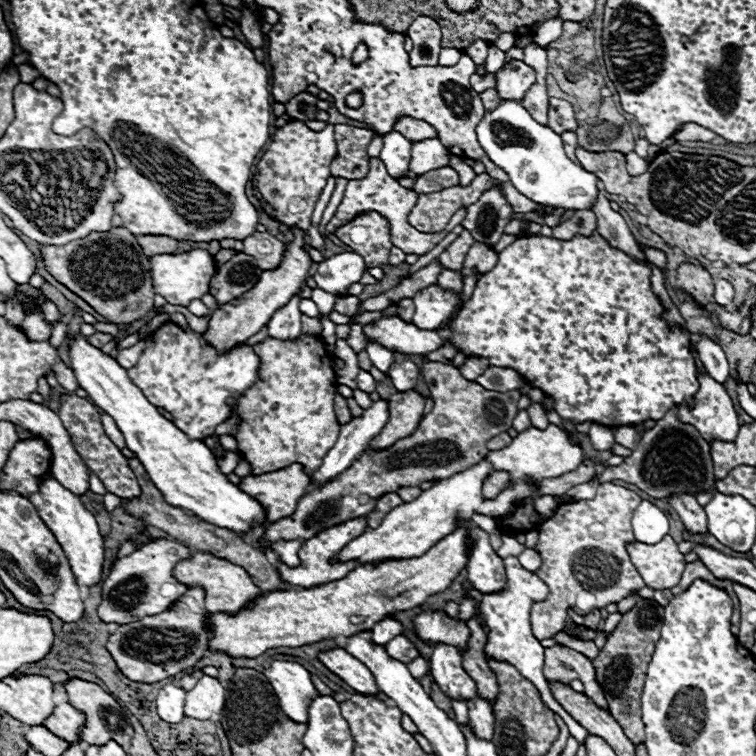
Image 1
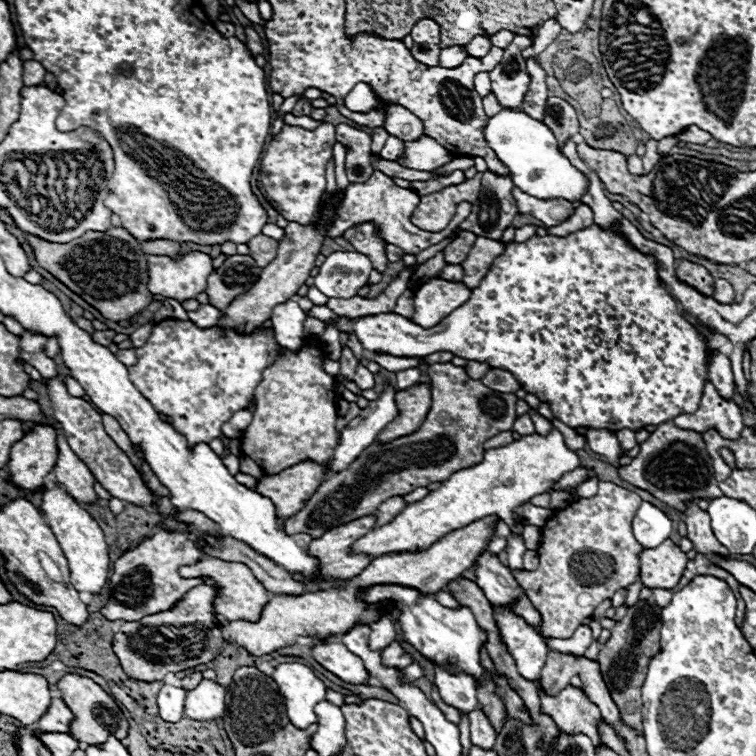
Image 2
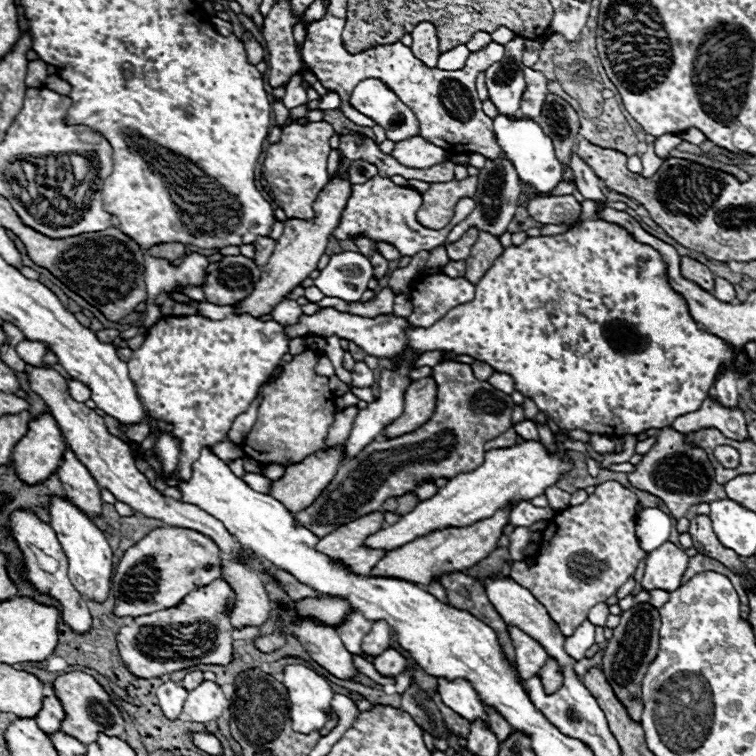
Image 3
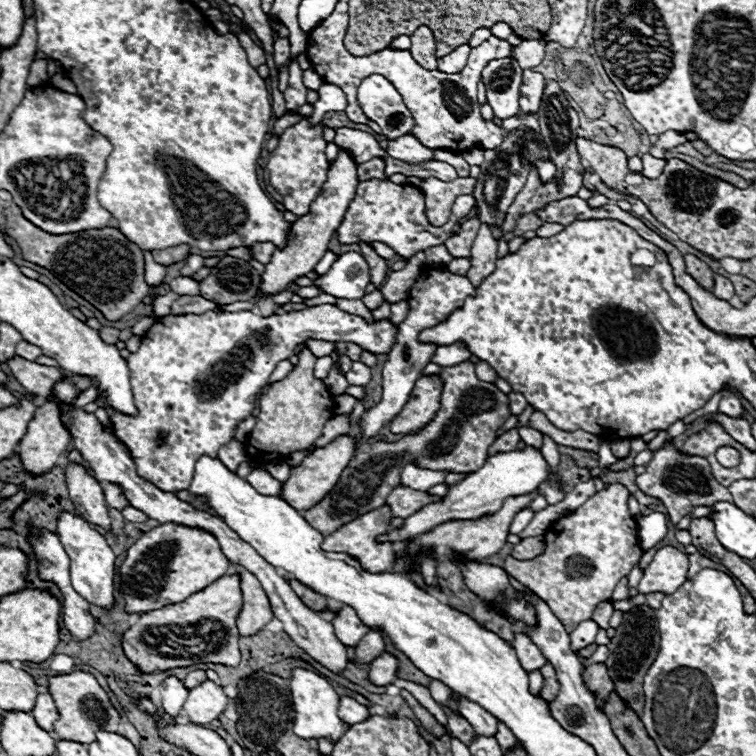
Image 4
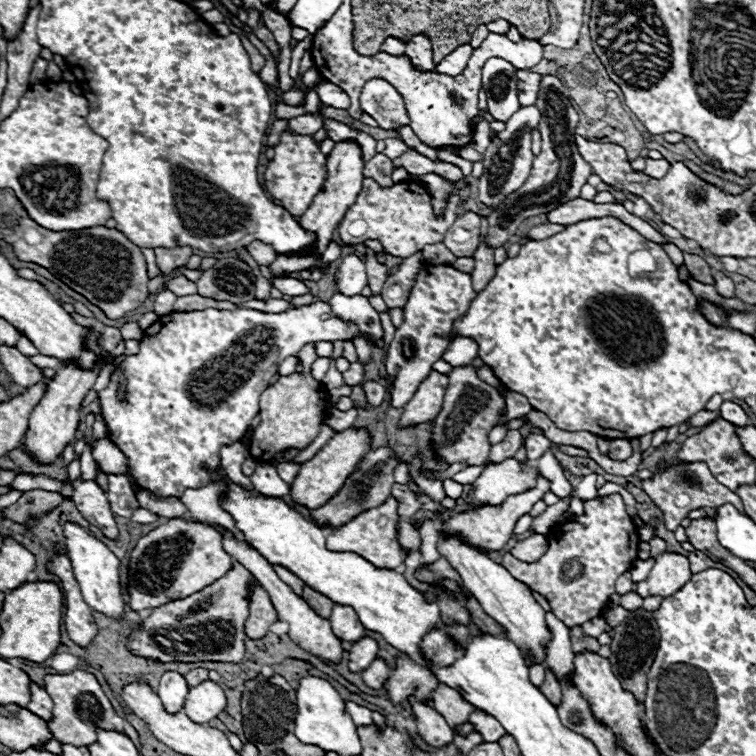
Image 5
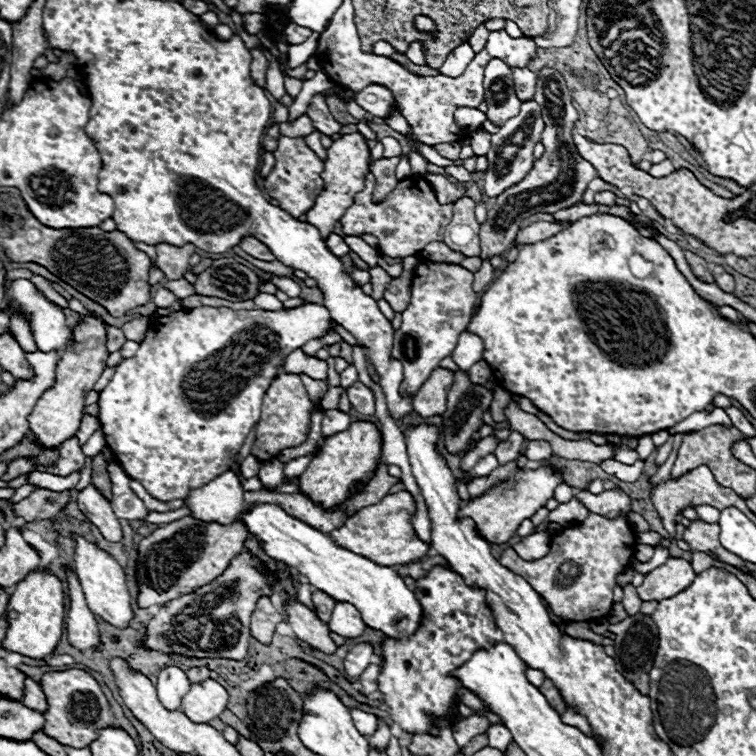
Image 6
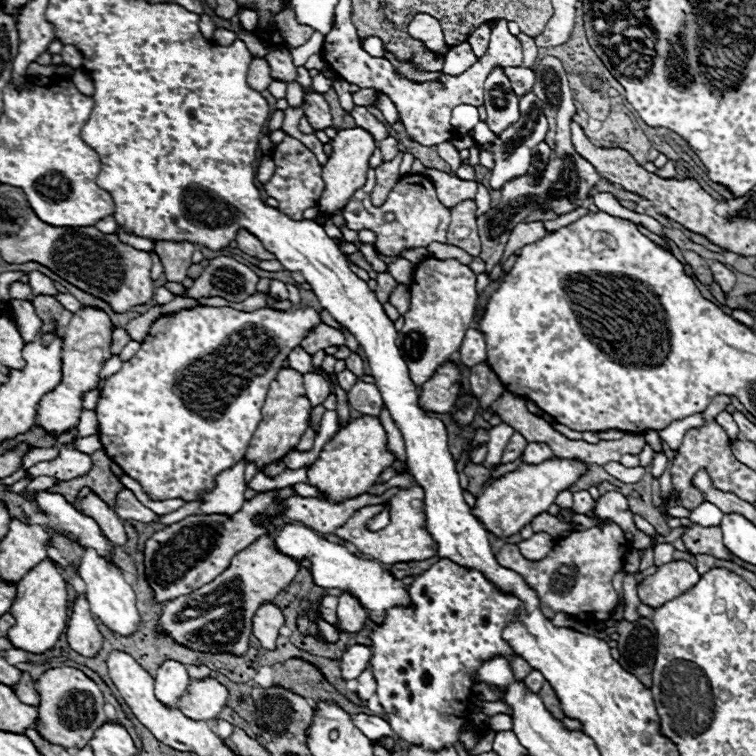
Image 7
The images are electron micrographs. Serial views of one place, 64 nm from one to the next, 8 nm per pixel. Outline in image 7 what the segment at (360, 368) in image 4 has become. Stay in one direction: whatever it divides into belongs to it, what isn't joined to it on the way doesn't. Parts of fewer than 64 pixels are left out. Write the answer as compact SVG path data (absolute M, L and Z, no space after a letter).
M342 370L342 372L338 372L338 374L336 374L336 378L338 378L340 388L342 388L342 390L346 390L346 392L356 384L356 376L354 376L350 370Z

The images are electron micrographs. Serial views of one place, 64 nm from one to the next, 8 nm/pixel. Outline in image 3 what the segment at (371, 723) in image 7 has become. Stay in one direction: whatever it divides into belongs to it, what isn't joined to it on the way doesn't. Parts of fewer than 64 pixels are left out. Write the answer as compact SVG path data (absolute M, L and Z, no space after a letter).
M336 694L334 696L334 702L332 702L332 708L338 710L338 716L340 716L340 724L336 726L336 732L338 734L344 734L344 730L358 718L360 710L356 706L356 702L344 694Z

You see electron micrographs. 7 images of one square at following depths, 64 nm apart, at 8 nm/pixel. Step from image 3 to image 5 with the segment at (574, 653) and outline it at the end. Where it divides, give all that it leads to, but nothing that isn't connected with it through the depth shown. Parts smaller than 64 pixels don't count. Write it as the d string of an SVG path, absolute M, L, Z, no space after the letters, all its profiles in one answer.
M594 618L590 622L584 622L582 624L582 630L584 630L584 634L598 638L602 632L608 632L608 624L602 618Z

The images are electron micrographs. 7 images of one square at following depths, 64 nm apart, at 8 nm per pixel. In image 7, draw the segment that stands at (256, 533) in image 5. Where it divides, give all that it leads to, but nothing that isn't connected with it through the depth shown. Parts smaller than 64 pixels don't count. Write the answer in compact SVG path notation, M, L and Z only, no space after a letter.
M282 516L278 518L272 518L270 520L270 530L282 526L278 538L276 538L276 546L282 554L290 556L290 558L296 558L296 560L302 560L304 566L310 566L312 570L312 578L318 586L322 588L338 588L338 590L348 590L352 592L358 600L362 600L362 604L372 610L372 616L370 620L372 622L382 622L384 618L384 612L390 608L390 606L396 606L396 604L402 604L402 606L408 606L410 604L410 598L406 594L406 588L394 580L380 564L372 562L372 560L362 560L362 558L356 558L354 554L350 554L344 546L338 546L334 542L328 542L320 536L314 534L314 530L302 526L302 524L288 524L284 522Z

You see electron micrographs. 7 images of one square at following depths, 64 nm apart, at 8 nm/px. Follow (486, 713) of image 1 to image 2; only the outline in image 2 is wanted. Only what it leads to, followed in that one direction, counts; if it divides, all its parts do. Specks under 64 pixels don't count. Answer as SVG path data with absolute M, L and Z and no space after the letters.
M480 708L470 712L470 740L484 750L492 750L496 742L496 732Z

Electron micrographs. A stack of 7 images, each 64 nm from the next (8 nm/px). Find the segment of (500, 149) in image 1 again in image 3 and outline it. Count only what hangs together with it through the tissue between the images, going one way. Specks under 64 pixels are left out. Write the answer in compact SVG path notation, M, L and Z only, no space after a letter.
M498 114L494 120L494 134L498 138L498 144L500 148L506 152L506 156L516 164L516 170L518 170L518 176L522 178L524 184L532 184L536 190L542 190L542 192L550 192L562 178L570 178L574 180L574 174L572 170L568 168L568 172L564 174L564 168L562 164L554 158L554 148L552 148L552 142L550 138L542 132L542 128L532 122L532 120L518 120L518 122L512 122L510 118Z

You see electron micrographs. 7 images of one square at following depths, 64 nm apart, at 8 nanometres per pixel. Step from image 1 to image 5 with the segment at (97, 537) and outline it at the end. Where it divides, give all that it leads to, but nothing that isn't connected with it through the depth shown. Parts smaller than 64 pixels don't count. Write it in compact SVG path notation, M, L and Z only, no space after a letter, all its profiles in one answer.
M68 522L64 526L64 536L66 536L68 556L72 560L72 570L86 604L108 618L114 618L114 620L122 618L126 602L120 592L120 560L100 540L96 540L88 530L84 530L78 524Z

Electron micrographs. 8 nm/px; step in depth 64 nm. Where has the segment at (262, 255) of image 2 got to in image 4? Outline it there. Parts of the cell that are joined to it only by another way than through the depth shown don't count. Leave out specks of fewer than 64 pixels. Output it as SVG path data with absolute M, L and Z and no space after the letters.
M254 242L250 248L252 248L254 258L258 262L262 262L262 264L268 264L270 258L272 258L272 254L274 254L274 250L276 250L276 246L270 244L270 242Z

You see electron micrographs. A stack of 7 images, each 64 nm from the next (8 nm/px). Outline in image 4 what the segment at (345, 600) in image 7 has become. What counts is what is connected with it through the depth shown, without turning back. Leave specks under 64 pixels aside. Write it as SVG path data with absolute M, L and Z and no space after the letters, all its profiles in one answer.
M342 606L338 612L334 612L330 622L332 622L334 632L338 634L340 642L346 646L356 646L360 642L360 638L370 630L368 626L362 624L358 614L350 606Z

